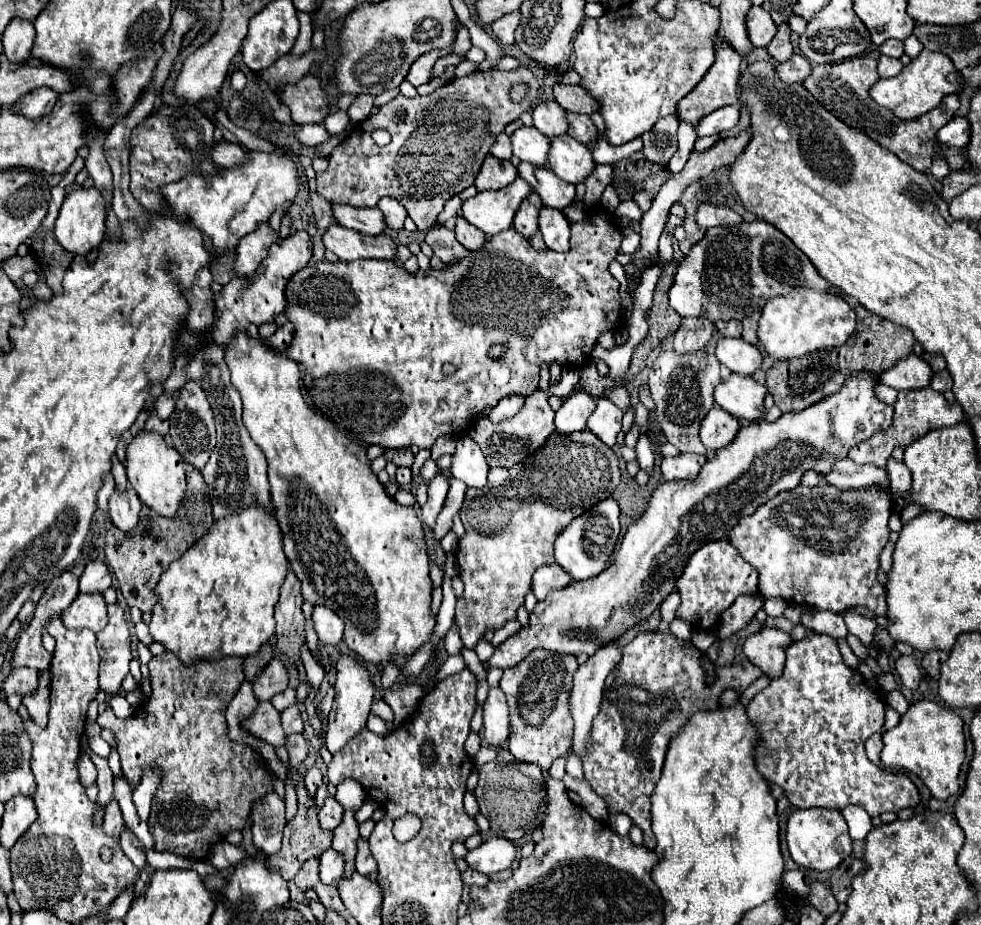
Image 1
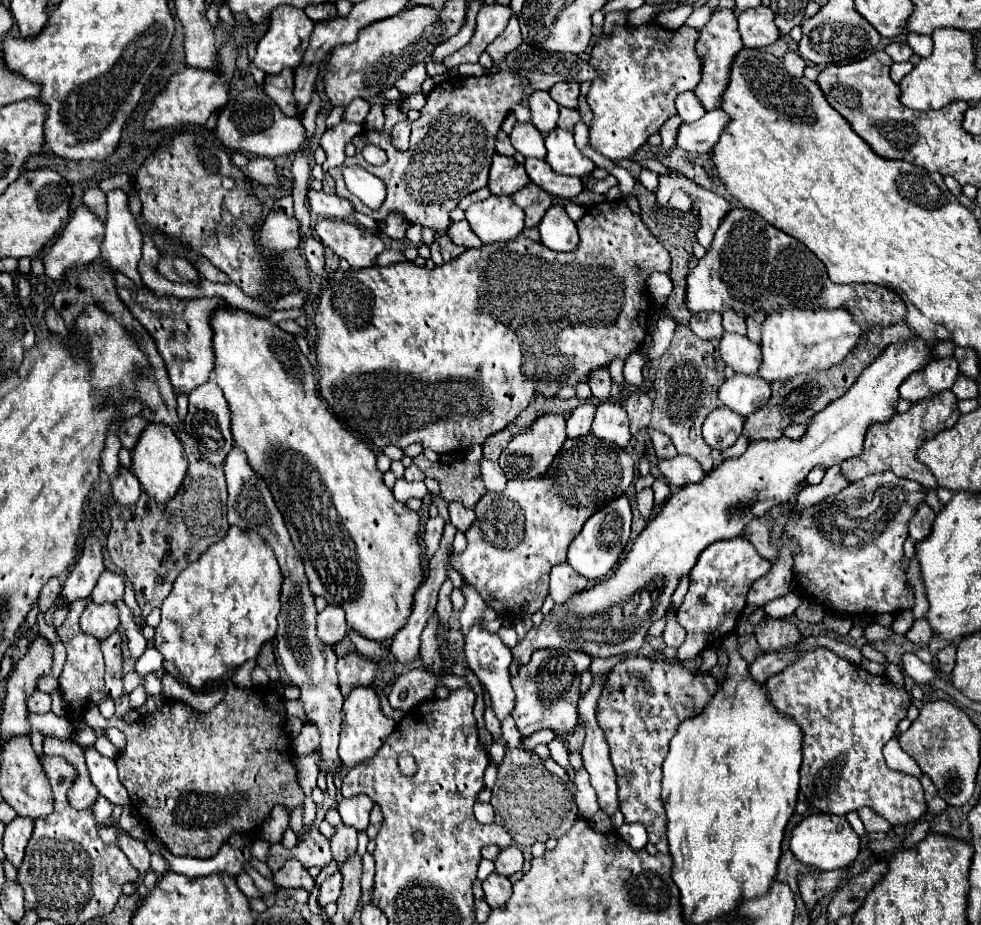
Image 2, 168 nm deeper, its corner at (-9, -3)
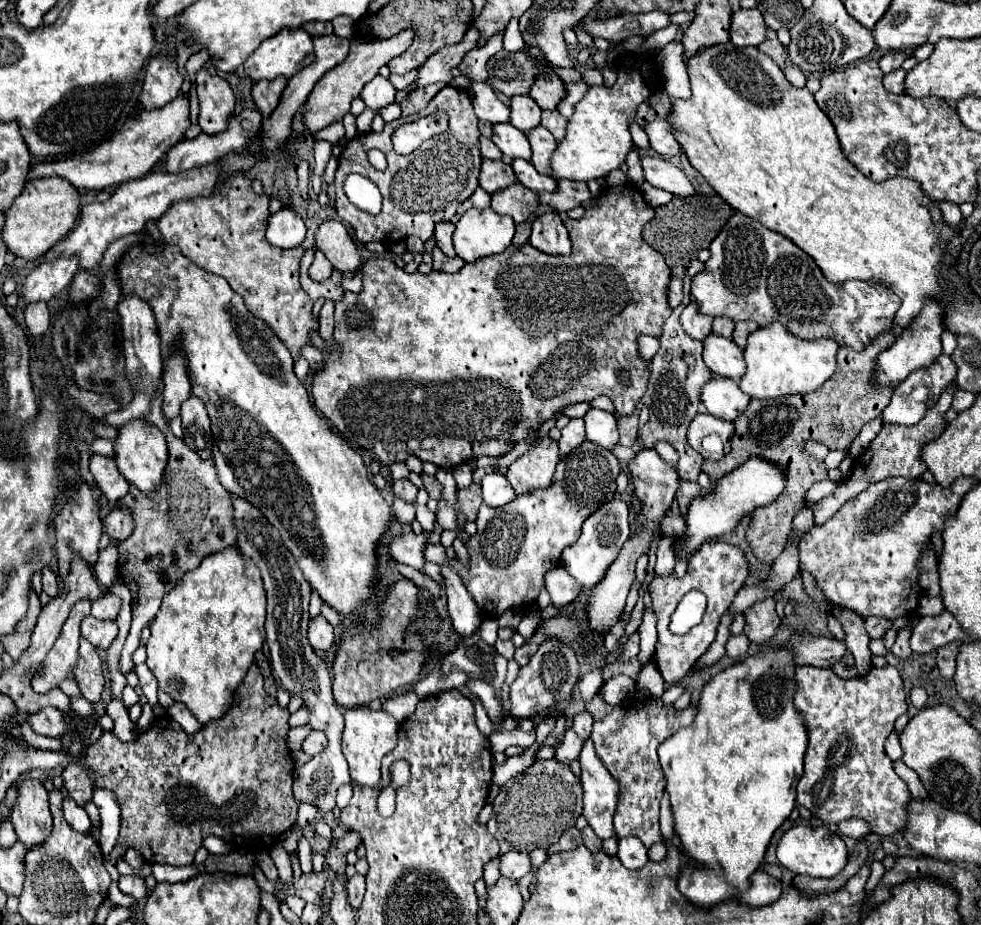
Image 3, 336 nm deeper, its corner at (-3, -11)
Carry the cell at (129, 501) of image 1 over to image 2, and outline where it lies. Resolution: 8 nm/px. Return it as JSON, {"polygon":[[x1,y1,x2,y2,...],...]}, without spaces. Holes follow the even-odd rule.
{"polygon":[[119,466,117,478,111,480,111,494,119,504,131,506,131,504,135,504,135,500,141,494,141,484,139,484,139,480,133,476,133,472,129,468]]}

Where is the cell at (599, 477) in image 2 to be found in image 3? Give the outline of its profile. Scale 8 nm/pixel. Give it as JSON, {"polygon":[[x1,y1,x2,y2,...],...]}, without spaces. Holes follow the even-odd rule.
{"polygon":[[585,440,573,452,559,458,559,464,557,464,557,470,555,470,555,476,553,476,553,482,549,488,535,490,535,492,529,492,523,496,515,496,509,504,505,504,505,508,489,508,485,504,479,508,477,534,473,534,465,540,465,546,469,550,469,566,465,566,457,556,453,560,449,560,445,554,445,548,433,546,433,544,429,544,429,548,427,548,427,560,435,562,435,564,449,564,461,576,465,588,473,594,479,610,489,618,499,618,507,610,517,610,517,612,531,610,535,606,533,602,537,600,539,592,543,590,545,572,559,566,563,548,567,548,569,544,573,544,579,538,581,524,601,504,615,498,615,494,617,494,615,478,617,478,619,470,621,470,619,460,615,458,615,454,611,450,605,450,605,448]]}

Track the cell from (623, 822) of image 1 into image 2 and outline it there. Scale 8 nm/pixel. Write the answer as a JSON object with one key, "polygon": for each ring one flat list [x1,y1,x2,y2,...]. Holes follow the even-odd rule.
{"polygon":[[623,824,619,828,619,836,633,848,643,850,647,846,647,832,643,824]]}

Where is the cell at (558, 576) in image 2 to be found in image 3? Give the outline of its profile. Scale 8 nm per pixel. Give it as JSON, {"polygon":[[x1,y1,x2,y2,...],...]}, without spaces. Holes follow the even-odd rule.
{"polygon":[[557,566,545,574,545,588,547,588,555,608,563,608,563,606,571,604,581,592,581,586,577,584,577,580,573,580,569,576,569,572,561,566]]}

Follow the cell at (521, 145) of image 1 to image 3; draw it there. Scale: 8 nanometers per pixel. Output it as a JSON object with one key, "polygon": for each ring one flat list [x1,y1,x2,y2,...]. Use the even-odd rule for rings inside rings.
{"polygon":[[495,124,493,126,493,138,491,138,497,148,509,156,509,158,523,158,523,160,531,160,531,146,527,136,517,130,513,124]]}

